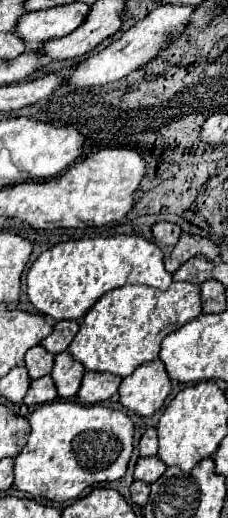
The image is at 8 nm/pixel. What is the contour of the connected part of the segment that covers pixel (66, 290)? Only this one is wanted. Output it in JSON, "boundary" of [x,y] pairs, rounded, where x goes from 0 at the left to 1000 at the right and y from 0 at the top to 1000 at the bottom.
{"boundary":[[[509,452],[465,459],[377,459],[246,471],[184,486],[123,521],[114,568],[140,591],[237,618],[360,618],[377,598],[474,560],[544,548],[632,548],[737,560],[754,533],[719,521],[711,483],[623,456]]]}

